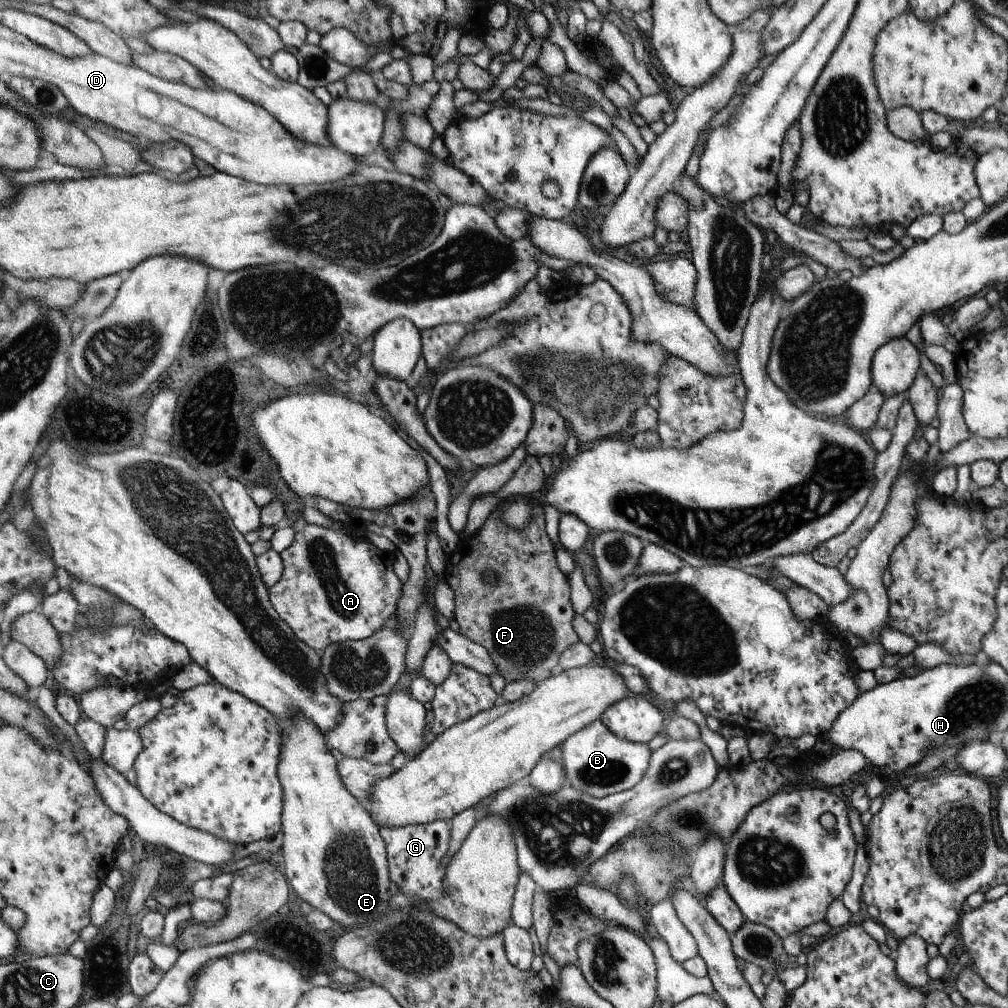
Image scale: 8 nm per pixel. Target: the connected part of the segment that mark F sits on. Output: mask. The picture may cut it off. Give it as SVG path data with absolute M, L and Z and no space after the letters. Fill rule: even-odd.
M538 507L534 510L536 515L533 522L523 529L508 525L502 512L502 509L494 509L477 534L459 541L456 550L447 557L444 579L455 596L453 619L459 624L459 633L489 652L506 683L527 677L537 683L555 674L562 654L579 641L573 627L574 607L570 604L570 584L557 565L554 544L546 532L544 509ZM486 570L499 576L497 585L488 585L481 580Z

